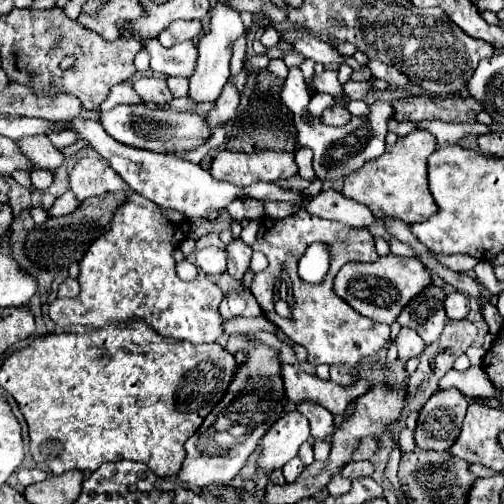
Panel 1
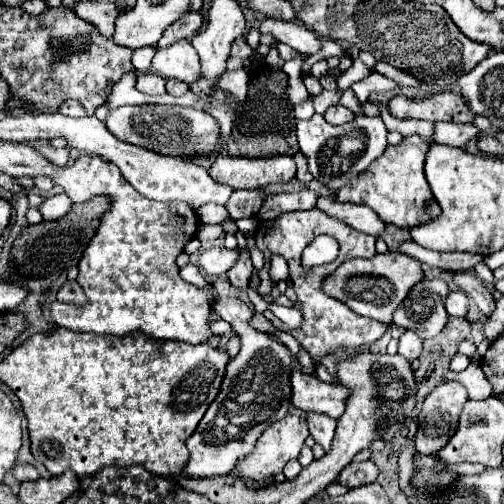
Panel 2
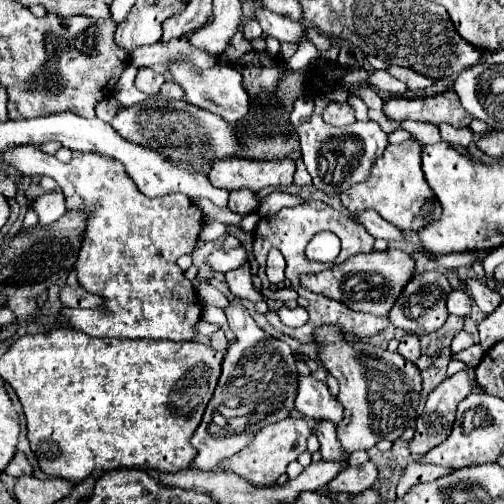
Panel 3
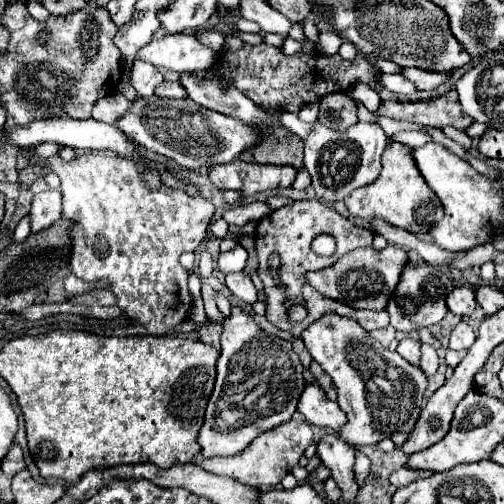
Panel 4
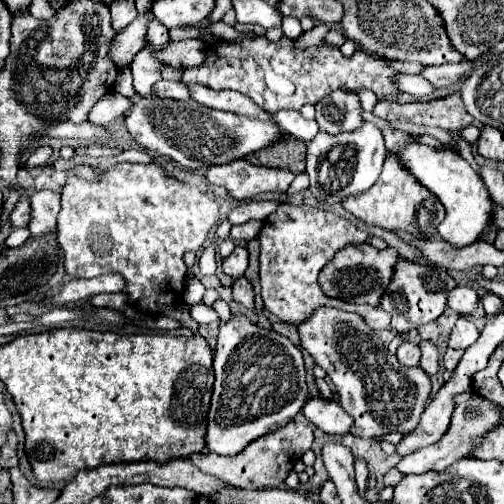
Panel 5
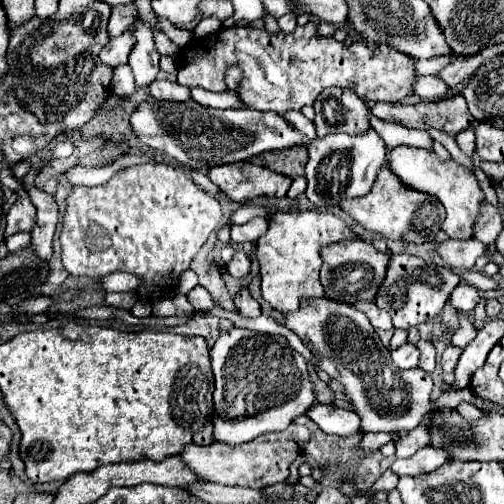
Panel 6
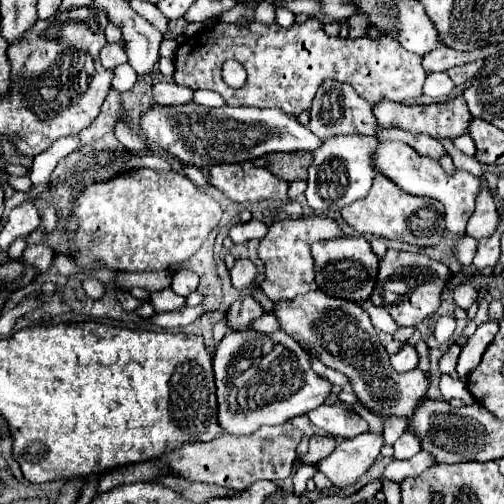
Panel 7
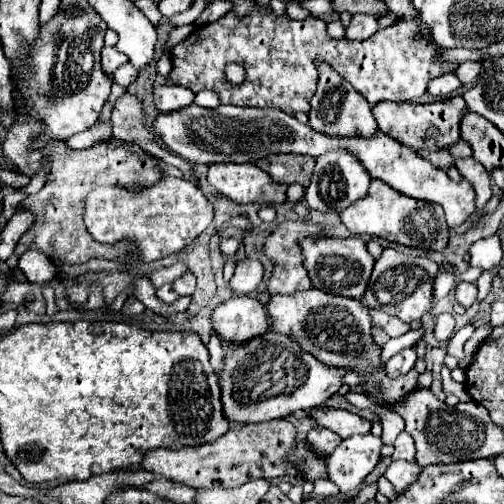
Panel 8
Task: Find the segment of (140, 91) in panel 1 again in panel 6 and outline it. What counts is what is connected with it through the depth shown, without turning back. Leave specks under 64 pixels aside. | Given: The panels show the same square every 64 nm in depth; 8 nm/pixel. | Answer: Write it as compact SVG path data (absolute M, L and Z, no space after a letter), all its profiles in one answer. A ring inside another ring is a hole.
M136 18L132 26L136 28L136 48L132 50L128 64L136 76L136 86L144 88L150 86L160 72L160 54L154 46L152 30L140 18Z

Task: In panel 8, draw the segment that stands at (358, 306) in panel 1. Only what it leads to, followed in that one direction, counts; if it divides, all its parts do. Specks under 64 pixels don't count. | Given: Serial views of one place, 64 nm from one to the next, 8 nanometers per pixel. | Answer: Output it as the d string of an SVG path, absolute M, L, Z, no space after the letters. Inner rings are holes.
M316 238L304 240L304 258L308 264L312 286L336 296L360 300L368 290L370 274L374 270L374 258L370 256L366 242L362 238Z

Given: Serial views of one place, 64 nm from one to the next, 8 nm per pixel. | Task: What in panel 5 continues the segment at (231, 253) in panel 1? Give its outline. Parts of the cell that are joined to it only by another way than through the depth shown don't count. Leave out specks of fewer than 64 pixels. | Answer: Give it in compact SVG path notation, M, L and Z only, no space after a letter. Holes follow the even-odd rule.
M240 276L240 278L234 278L232 280L232 292L234 292L234 300L244 304L246 308L254 308L254 290L252 290L252 284L248 278Z

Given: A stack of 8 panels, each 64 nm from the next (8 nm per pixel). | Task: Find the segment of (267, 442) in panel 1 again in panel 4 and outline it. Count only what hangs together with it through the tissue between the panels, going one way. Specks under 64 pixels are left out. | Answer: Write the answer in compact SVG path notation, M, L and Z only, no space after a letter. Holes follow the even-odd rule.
M292 418L290 422L284 422L276 428L270 428L268 432L262 432L260 436L256 436L252 440L252 444L248 444L248 448L244 448L244 452L240 452L236 456L228 456L228 458L200 460L200 466L206 468L208 472L214 472L214 474L232 476L246 486L254 486L258 490L270 490L276 484L280 484L280 480L290 472L290 468L294 464L298 464L300 456L310 446L310 442L312 442L310 424L304 420Z

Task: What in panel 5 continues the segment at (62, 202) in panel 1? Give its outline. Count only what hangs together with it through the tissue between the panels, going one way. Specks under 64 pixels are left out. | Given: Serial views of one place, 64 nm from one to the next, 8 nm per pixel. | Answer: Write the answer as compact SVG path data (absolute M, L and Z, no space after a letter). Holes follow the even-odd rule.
M38 190L30 198L32 206L32 218L30 218L30 232L32 236L46 234L56 228L56 216L60 212L60 194L52 190Z

